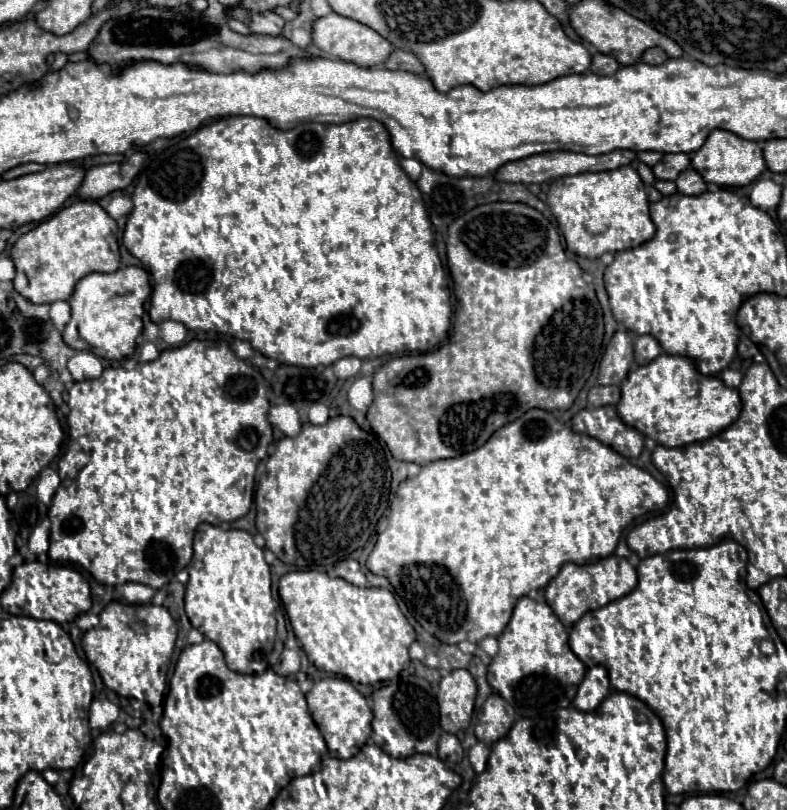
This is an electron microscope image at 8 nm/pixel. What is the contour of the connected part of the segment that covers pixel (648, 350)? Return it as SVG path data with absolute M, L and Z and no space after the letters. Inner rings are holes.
M642 335L642 337L636 339L634 357L636 357L636 363L638 363L638 365L650 363L650 361L656 359L660 353L662 353L662 349L660 349L658 341L656 341L652 335Z

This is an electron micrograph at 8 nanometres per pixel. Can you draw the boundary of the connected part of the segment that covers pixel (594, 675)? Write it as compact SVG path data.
M596 665L586 671L586 677L578 687L574 707L580 711L592 711L608 697L608 693L610 693L608 671L600 665Z

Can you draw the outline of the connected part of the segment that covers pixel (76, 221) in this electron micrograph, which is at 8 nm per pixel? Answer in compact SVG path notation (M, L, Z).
M76 201L40 225L36 225L32 231L22 235L14 247L12 247L12 261L16 265L16 277L14 277L14 289L24 295L32 303L54 303L54 301L66 301L76 283L86 277L88 273L114 273L120 267L120 251L118 251L118 237L116 237L116 221L96 203L96 201Z

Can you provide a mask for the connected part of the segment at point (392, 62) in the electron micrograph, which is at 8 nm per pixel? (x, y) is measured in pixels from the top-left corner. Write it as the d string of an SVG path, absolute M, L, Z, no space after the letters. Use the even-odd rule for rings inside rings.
M394 51L388 61L386 61L386 67L388 69L404 69L404 71L412 71L412 73L418 73L422 75L424 73L424 65L418 61L418 57L414 53L408 53L408 51Z

